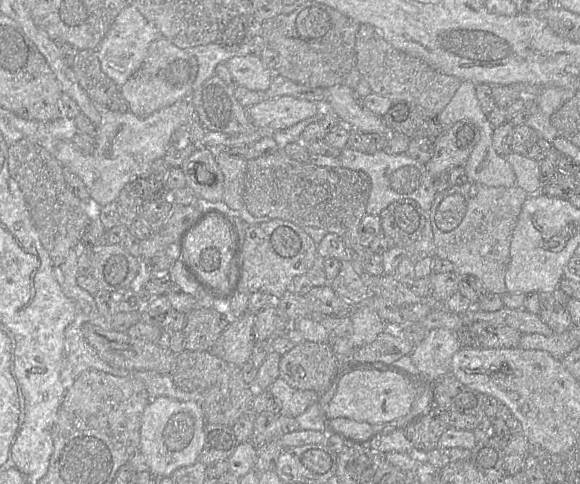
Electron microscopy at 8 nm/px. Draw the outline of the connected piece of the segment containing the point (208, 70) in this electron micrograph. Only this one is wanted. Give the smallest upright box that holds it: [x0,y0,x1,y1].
[183,43,236,91]

